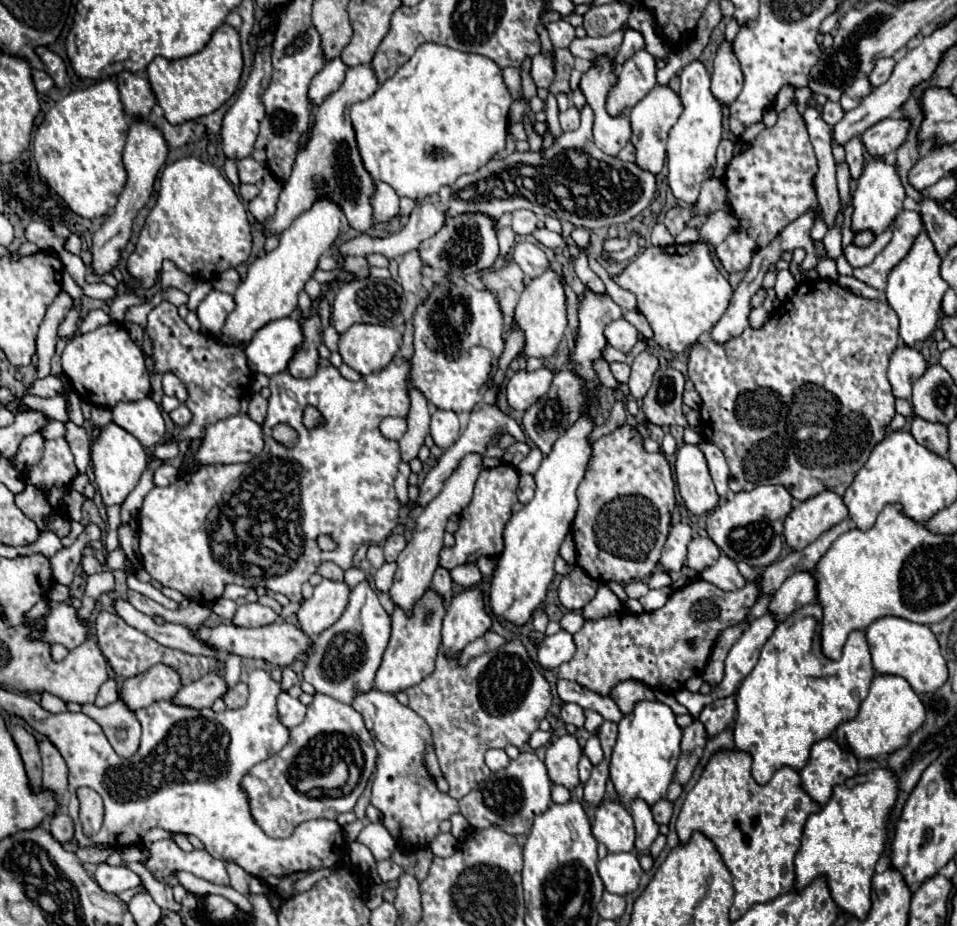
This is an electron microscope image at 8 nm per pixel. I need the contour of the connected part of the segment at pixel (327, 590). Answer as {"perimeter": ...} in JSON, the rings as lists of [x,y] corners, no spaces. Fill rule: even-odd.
{"perimeter":[[[323,580],[315,586],[315,592],[309,600],[303,600],[297,610],[299,628],[309,636],[317,638],[323,630],[333,626],[349,600],[349,588],[345,582]]]}

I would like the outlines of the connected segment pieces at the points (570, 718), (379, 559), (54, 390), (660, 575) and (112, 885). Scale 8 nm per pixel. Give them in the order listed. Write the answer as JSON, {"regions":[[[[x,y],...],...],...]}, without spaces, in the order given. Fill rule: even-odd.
{"regions":[[[[563,704],[561,706],[561,714],[559,718],[565,722],[565,724],[575,724],[577,728],[583,728],[583,722],[585,722],[585,716],[583,716],[583,708],[577,706],[577,704]]],[[[373,544],[373,546],[369,546],[369,550],[367,550],[367,560],[371,562],[371,566],[377,570],[377,568],[381,568],[383,566],[383,548],[379,546],[379,544]]],[[[47,376],[47,378],[37,378],[33,380],[33,384],[27,388],[29,394],[35,394],[35,396],[43,396],[43,398],[51,398],[59,392],[63,392],[63,384],[57,376]]],[[[660,571],[654,573],[648,583],[651,589],[658,589],[661,587],[668,587],[672,583],[669,574],[666,571]]],[[[99,864],[93,878],[105,892],[115,892],[115,894],[125,892],[125,890],[141,884],[139,876],[135,872],[131,872],[129,868],[123,868],[123,866],[115,868],[109,864]]]]}

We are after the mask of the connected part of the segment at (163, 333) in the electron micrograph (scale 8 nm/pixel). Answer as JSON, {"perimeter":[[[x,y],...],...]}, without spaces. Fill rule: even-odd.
{"perimeter":[[[161,302],[149,312],[145,330],[153,344],[155,372],[159,374],[173,372],[183,380],[183,384],[189,390],[189,398],[185,404],[193,412],[193,420],[177,437],[172,436],[171,439],[177,442],[187,439],[197,440],[203,436],[205,426],[239,414],[241,392],[249,386],[253,378],[245,358],[245,344],[221,346],[215,338],[203,332],[193,332],[185,324],[185,320],[177,314],[177,306],[173,306],[171,302]]]}

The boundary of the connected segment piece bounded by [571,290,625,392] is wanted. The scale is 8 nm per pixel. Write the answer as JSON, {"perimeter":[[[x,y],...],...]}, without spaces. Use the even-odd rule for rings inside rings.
{"perimeter":[[[591,290],[583,292],[583,300],[579,304],[579,336],[575,338],[571,360],[577,376],[587,382],[589,392],[593,392],[599,384],[593,370],[593,360],[601,358],[601,352],[607,344],[603,330],[609,322],[623,318],[623,314],[625,310],[619,308],[609,296],[597,296]]]}

